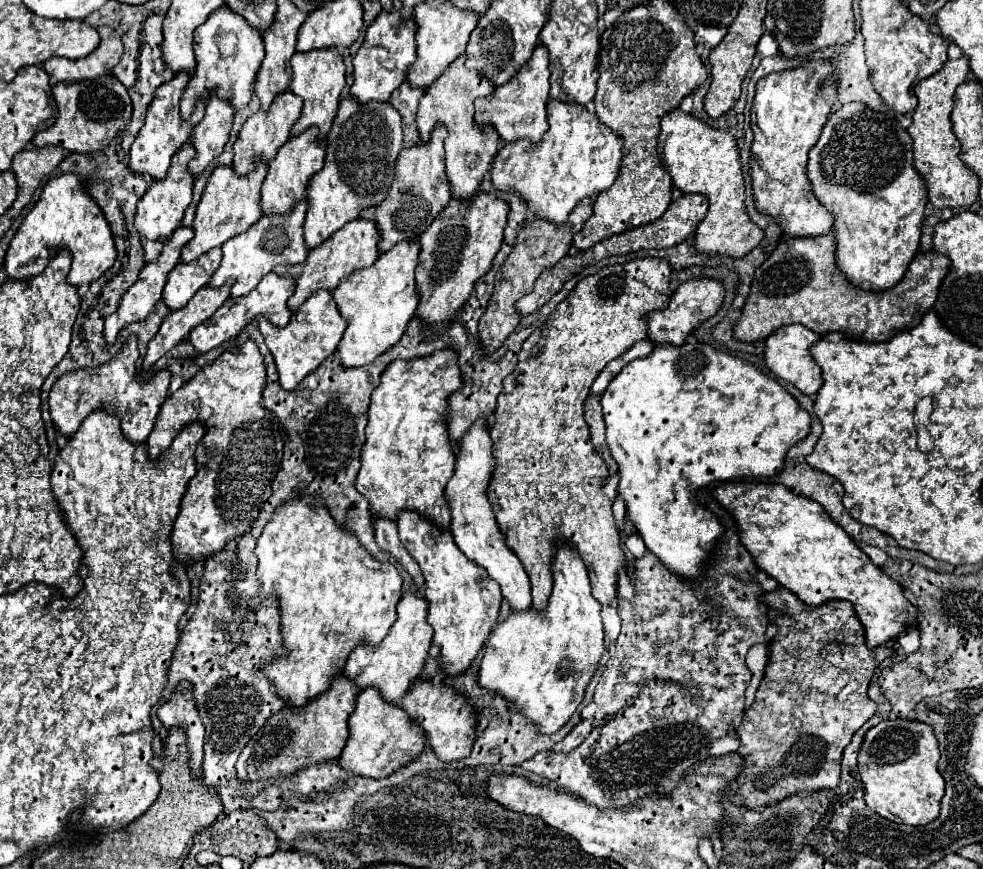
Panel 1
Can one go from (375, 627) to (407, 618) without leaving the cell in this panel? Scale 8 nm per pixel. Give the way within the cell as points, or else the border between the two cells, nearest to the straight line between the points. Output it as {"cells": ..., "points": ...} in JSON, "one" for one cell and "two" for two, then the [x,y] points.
{"cells":"two","points":[[356,647],[359,644],[377,644],[377,642],[382,641],[386,637],[390,627],[396,622],[396,607],[398,601],[402,598],[403,591]]}

